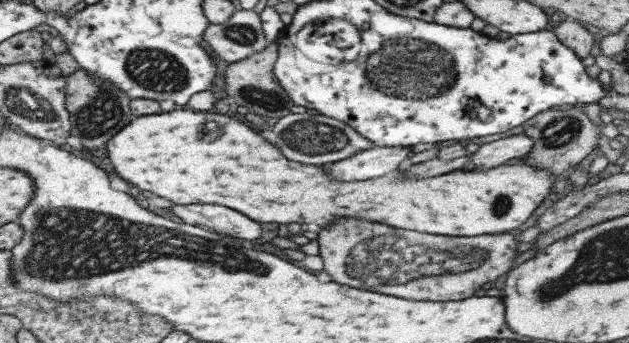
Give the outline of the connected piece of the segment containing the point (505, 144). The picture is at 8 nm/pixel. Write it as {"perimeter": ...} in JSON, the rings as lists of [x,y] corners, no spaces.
{"perimeter":[[[521,133],[483,144],[477,152],[469,155],[469,163],[475,169],[487,170],[501,166],[507,160],[525,157],[533,148],[534,139]]]}

